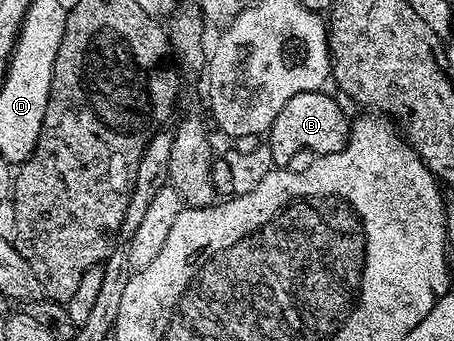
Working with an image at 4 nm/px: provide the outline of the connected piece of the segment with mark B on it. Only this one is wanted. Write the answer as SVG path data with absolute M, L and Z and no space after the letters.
M320 89L297 93L297 97L289 97L281 113L277 113L270 131L265 135L265 147L276 168L286 168L290 164L287 162L302 151L315 151L311 153L321 156L337 153L342 147L346 147L351 137L351 123L343 112L342 105L325 92L326 90Z

